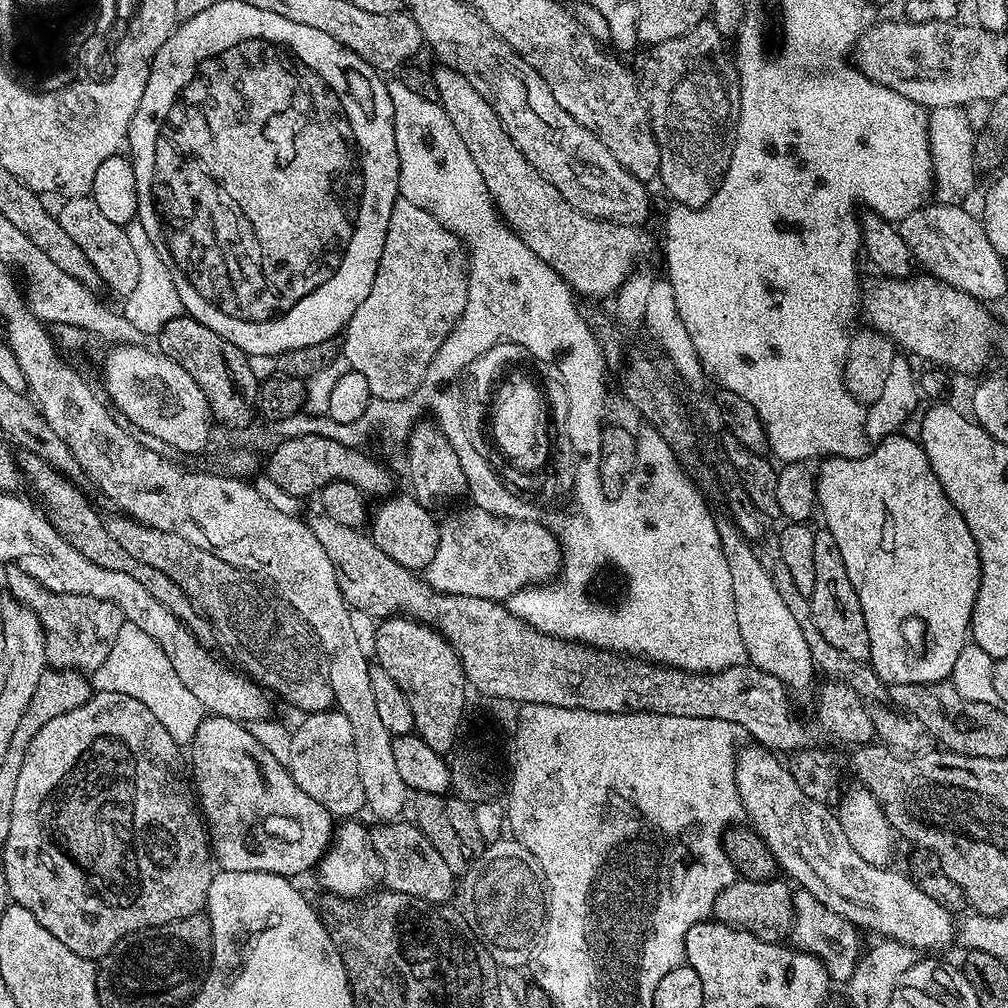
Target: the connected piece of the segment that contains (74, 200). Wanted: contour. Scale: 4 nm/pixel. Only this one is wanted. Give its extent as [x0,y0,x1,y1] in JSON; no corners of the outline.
[58,195,138,298]

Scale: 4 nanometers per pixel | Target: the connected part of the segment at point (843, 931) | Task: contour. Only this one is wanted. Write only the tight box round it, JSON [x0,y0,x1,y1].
[790,890,862,985]

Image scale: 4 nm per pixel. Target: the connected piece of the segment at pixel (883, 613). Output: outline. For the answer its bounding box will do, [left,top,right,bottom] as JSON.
[816,434,980,685]

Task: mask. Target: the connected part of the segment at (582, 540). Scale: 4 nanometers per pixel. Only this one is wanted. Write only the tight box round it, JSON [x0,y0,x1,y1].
[506,426,746,674]

